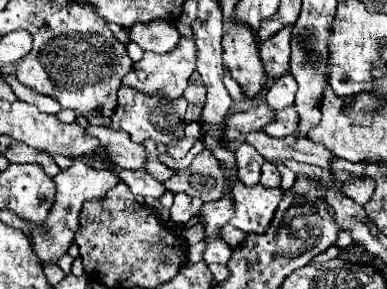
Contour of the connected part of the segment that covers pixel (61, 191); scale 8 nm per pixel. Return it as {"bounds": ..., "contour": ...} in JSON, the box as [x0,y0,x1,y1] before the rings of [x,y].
{"bounds":[29,157,119,263],"contour":[[[81,157],[73,159],[73,165],[69,169],[59,171],[53,177],[53,181],[55,181],[57,193],[55,193],[55,203],[51,207],[51,215],[47,217],[47,223],[43,227],[35,227],[35,223],[29,223],[35,251],[37,251],[39,259],[43,259],[43,263],[47,263],[51,259],[61,259],[63,253],[67,253],[67,249],[69,249],[69,245],[73,241],[73,235],[75,235],[75,231],[79,227],[81,205],[85,201],[99,199],[99,195],[105,195],[105,191],[109,191],[111,187],[115,187],[119,183],[117,175],[111,169],[97,171],[97,169],[89,167]]]}

